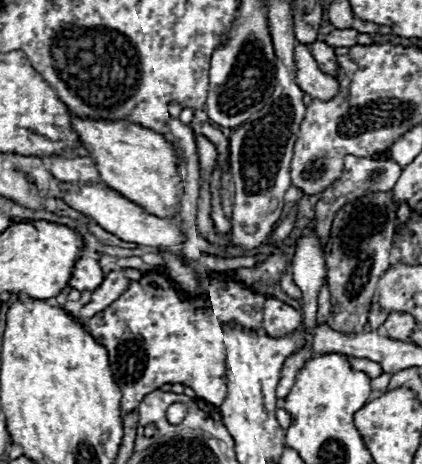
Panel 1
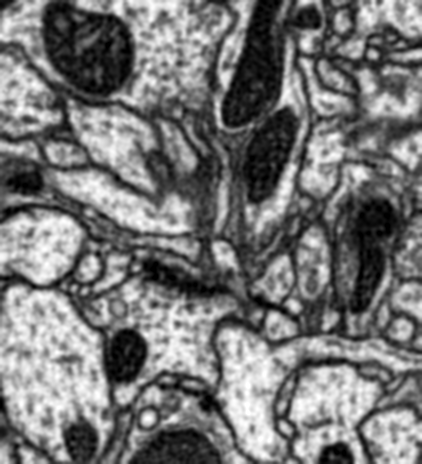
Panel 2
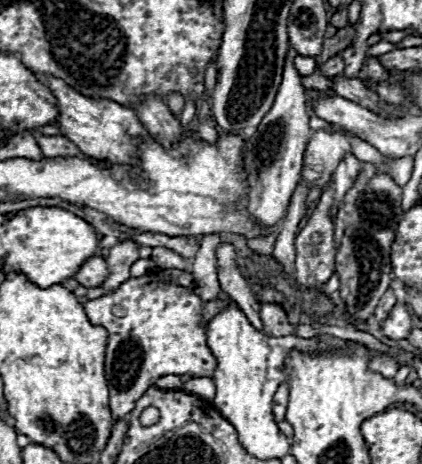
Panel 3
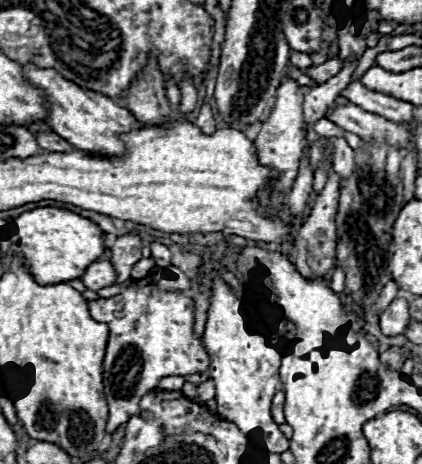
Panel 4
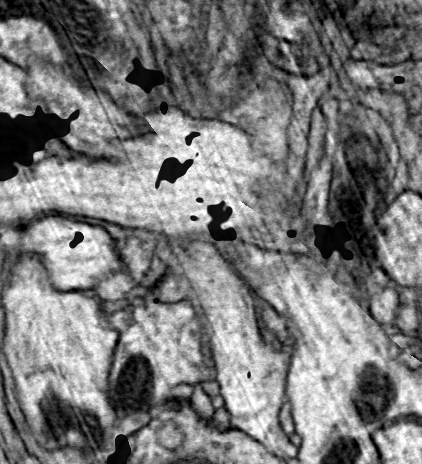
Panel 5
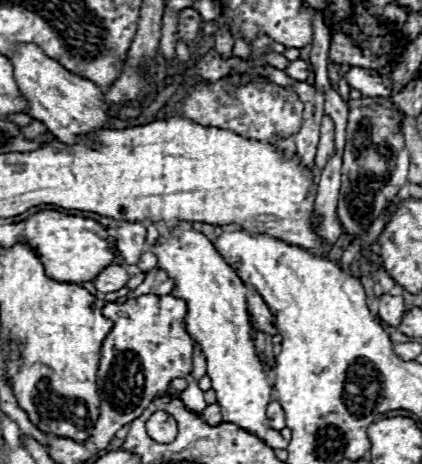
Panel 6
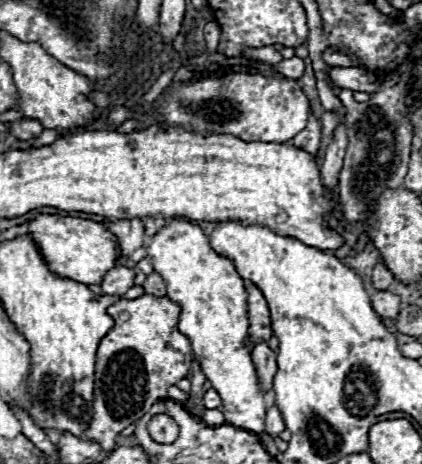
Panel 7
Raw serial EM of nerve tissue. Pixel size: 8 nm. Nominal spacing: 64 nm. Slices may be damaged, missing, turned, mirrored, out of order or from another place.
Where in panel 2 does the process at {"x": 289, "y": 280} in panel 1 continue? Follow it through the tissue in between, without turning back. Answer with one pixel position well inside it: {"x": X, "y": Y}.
{"x": 293, "y": 306}

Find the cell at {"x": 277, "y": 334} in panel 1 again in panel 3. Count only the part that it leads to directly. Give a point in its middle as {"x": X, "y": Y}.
{"x": 275, "y": 318}

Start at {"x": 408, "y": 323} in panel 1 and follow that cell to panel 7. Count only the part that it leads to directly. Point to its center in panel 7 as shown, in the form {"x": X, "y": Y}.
{"x": 388, "y": 305}

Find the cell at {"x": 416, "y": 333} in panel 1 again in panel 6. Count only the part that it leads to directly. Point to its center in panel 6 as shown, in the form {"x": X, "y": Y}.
{"x": 414, "y": 324}

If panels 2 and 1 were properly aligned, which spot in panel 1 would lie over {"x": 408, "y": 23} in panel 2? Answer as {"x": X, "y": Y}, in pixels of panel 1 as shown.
{"x": 404, "y": 12}

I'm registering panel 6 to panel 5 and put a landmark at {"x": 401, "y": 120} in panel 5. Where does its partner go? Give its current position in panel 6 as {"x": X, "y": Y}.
{"x": 410, "y": 128}

